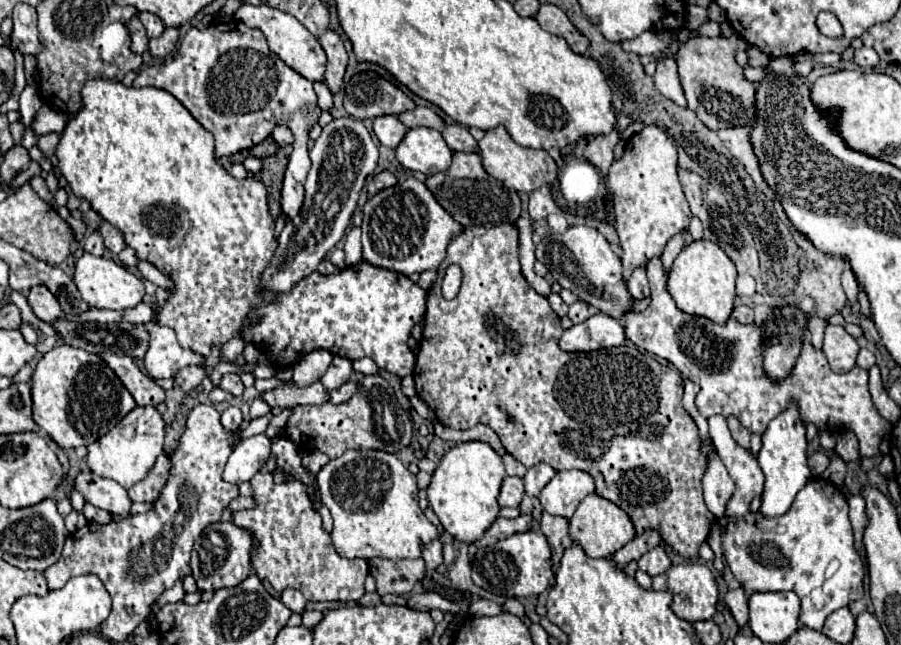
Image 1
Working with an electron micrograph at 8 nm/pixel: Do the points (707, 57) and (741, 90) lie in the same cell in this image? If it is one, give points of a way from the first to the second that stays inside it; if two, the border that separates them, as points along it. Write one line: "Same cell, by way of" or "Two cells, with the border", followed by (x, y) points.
Same cell, by way of (720, 76)

